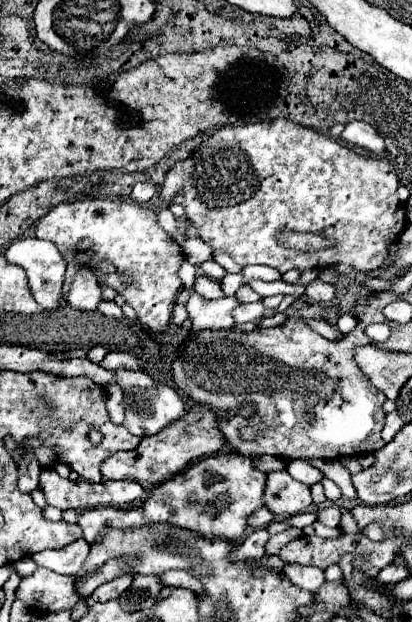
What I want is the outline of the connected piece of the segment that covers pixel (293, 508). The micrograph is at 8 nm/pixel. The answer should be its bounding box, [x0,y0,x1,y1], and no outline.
[265,470,311,518]

